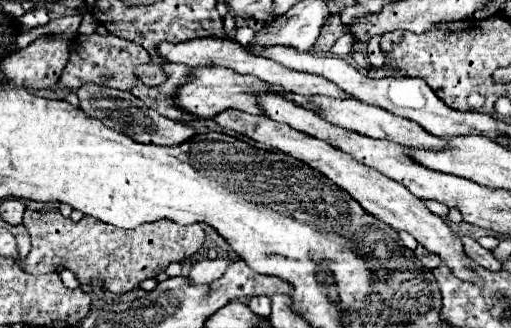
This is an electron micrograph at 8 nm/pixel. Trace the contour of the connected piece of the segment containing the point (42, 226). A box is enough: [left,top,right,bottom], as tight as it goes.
[23,209,205,293]

